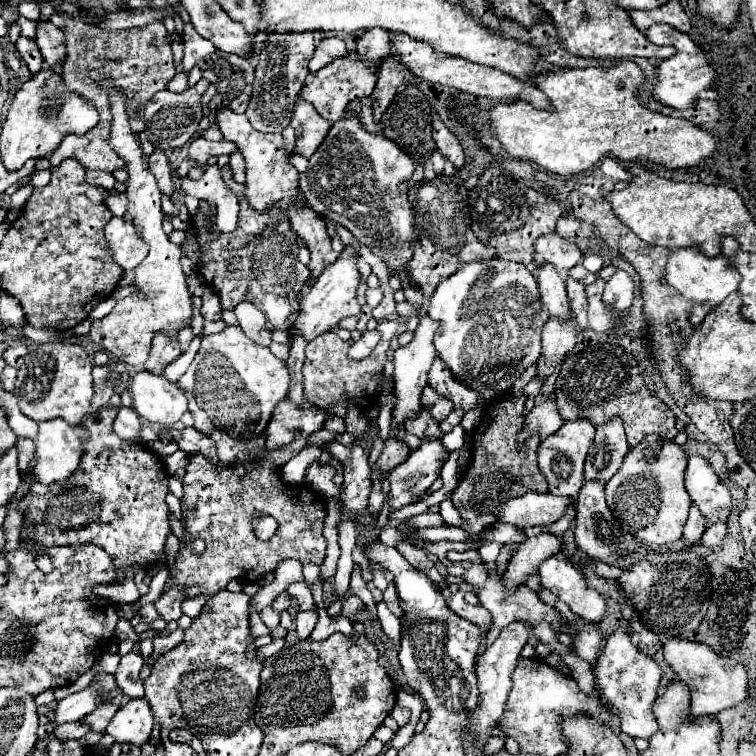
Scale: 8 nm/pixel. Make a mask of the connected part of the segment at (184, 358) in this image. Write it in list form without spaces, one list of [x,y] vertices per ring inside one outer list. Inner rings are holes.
[[[193,338],[191,348],[189,348],[185,354],[181,354],[181,358],[177,358],[171,366],[167,366],[167,370],[163,372],[163,376],[165,376],[169,382],[175,384],[175,382],[187,372],[189,364],[193,362],[193,358],[195,358],[195,354],[197,354],[197,350],[199,350],[199,344],[201,344],[201,340],[199,340],[199,338]]]

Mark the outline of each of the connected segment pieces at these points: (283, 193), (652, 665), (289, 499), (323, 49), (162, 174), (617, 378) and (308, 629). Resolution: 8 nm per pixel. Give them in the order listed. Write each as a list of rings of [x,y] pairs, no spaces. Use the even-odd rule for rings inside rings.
[[[223,108],[217,112],[217,126],[223,132],[223,138],[233,142],[247,162],[245,200],[249,202],[249,206],[261,214],[267,214],[273,208],[287,212],[289,206],[295,204],[299,196],[299,182],[297,182],[299,172],[289,164],[289,156],[285,154],[285,148],[283,148],[283,136],[281,134],[259,134],[247,122],[245,114],[235,114],[229,108]]]
[[[617,628],[609,638],[607,646],[601,652],[595,668],[597,690],[603,700],[611,704],[621,718],[621,730],[629,736],[651,738],[657,732],[657,720],[653,716],[653,702],[657,698],[657,686],[661,680],[661,668],[649,656],[645,656],[633,642],[625,628]]]
[[[215,428],[211,432],[211,440],[215,442],[219,460],[223,464],[213,466],[201,454],[195,454],[185,468],[185,494],[181,498],[185,544],[179,550],[179,558],[169,568],[165,590],[169,586],[183,586],[185,590],[199,586],[199,594],[209,596],[223,590],[235,578],[245,580],[247,584],[257,582],[263,574],[273,572],[277,564],[287,558],[299,560],[301,564],[323,564],[327,556],[327,542],[323,538],[323,520],[327,512],[325,498],[311,488],[308,491],[300,488],[306,487],[304,485],[285,486],[277,476],[279,466],[289,462],[307,446],[307,438],[297,438],[275,452],[265,450],[265,436],[257,436],[247,442],[235,442],[223,430]],[[257,512],[267,512],[279,522],[279,530],[267,542],[253,534],[251,520]],[[197,538],[205,540],[203,554],[195,554],[191,550],[191,544]]]
[[[325,38],[315,48],[315,54],[309,62],[309,72],[319,72],[333,60],[345,58],[345,56],[347,56],[347,50],[345,50],[345,42],[341,38]]]
[[[153,150],[153,154],[151,154],[149,160],[147,160],[147,166],[149,166],[149,172],[157,178],[157,184],[159,184],[161,194],[165,194],[165,196],[171,198],[177,188],[175,188],[175,184],[173,184],[171,168],[169,168],[169,162],[167,162],[165,152]]]
[[[591,344],[577,354],[569,354],[555,380],[555,396],[555,404],[563,420],[585,418],[595,426],[601,426],[619,416],[631,448],[637,446],[647,434],[659,434],[669,440],[677,436],[675,414],[649,392],[643,370],[631,354],[615,344]]]
[[[317,610],[297,614],[297,618],[295,618],[295,632],[297,632],[299,640],[307,640],[311,636],[315,624],[317,624]]]

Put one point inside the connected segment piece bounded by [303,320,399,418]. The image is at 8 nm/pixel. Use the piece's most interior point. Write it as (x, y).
(330, 380)

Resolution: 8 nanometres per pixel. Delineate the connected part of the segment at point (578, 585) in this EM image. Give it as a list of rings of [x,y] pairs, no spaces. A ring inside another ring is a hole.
[[[551,556],[541,562],[539,576],[543,588],[551,590],[559,600],[563,600],[573,614],[577,614],[585,622],[599,624],[603,620],[605,600],[599,592],[587,588],[585,578],[577,566]]]

